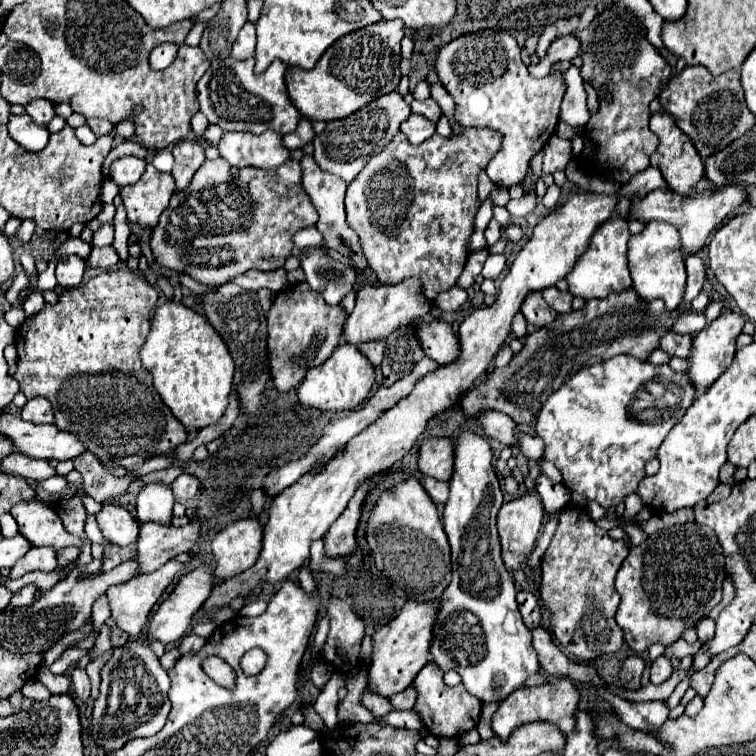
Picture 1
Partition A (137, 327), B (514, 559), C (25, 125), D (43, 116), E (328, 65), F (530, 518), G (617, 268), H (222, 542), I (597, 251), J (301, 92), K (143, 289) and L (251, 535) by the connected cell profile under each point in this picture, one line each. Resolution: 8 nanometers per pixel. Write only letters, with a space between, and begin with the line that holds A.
A K
B F
C
D
E J
G I
H L

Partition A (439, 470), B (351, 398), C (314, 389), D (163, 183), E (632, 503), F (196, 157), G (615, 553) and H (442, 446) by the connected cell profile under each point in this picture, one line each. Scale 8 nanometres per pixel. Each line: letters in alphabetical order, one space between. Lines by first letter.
A H
B C
D
E
F
G

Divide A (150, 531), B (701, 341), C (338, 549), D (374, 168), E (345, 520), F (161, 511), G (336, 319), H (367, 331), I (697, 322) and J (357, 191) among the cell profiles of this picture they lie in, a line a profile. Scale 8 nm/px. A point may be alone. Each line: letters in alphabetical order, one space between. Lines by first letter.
A
B
C E
D J
F
G
H
I

